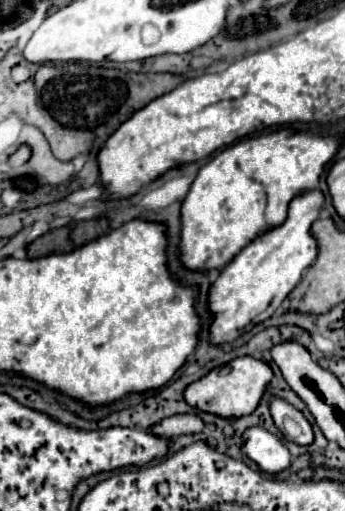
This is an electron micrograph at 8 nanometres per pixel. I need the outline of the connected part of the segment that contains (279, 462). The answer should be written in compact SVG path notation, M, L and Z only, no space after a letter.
M251 427L243 433L243 453L265 473L281 473L291 465L289 449L267 429Z

